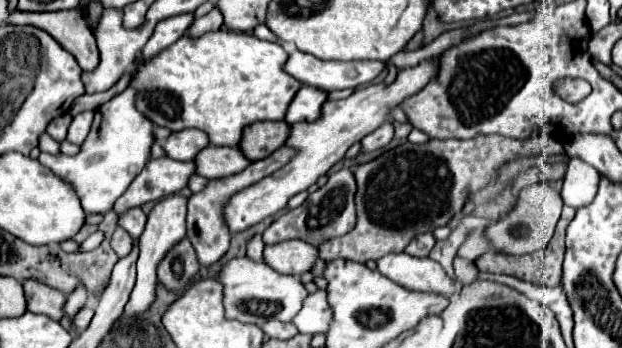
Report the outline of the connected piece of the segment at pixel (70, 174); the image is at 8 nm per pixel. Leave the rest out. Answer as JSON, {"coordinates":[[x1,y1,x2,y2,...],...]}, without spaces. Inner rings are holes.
{"coordinates":[[129,86,119,96,111,98,107,104,97,108,95,122,87,140,81,144,79,156,51,156,41,152,39,162,51,168,57,176,71,182,87,214,105,214,113,208,115,200,125,194,131,180,147,166,151,160,151,146,155,144,155,124,135,108,137,88]]}

